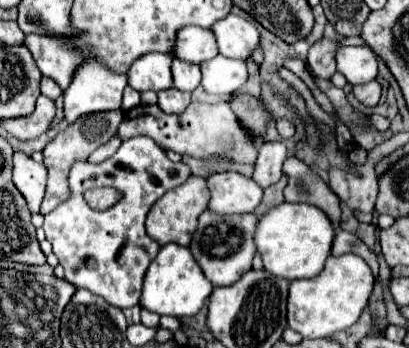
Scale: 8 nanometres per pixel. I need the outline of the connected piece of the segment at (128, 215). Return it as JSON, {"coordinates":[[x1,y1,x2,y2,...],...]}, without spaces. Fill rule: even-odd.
{"coordinates":[[136,136,122,142,118,152,100,164,78,160,68,174,68,200,48,212,42,226,66,272,66,280,76,288,86,288,92,294,102,296,116,308,124,310,136,306,146,268,160,250,156,240,142,234,146,214,158,198,184,184,188,178,190,168,184,162,172,162,158,144,148,140,148,136],[104,186,122,192,122,198,108,210,90,208,84,200,84,192]]}

